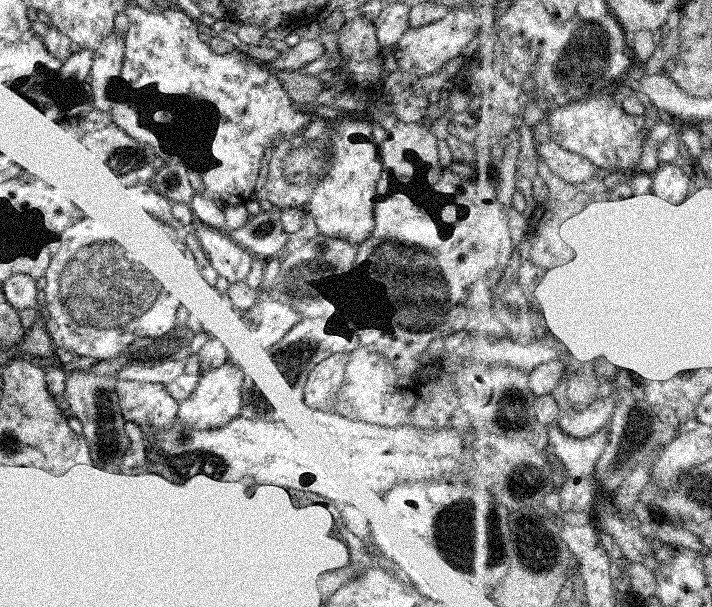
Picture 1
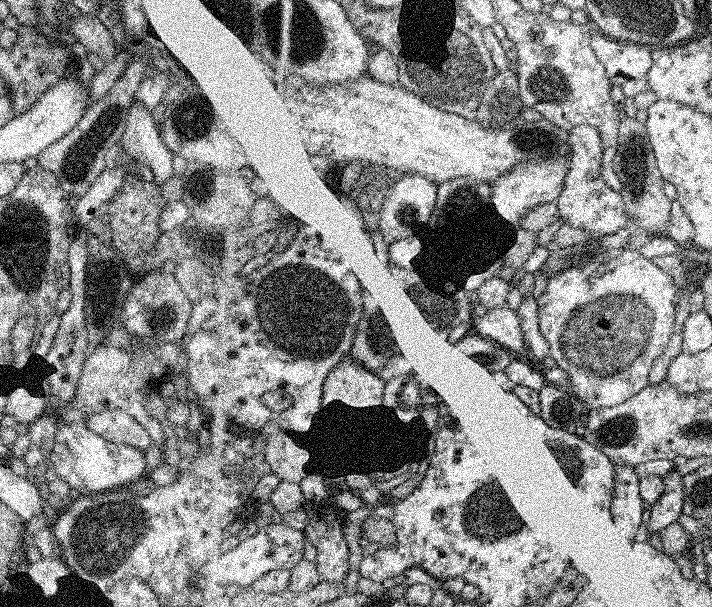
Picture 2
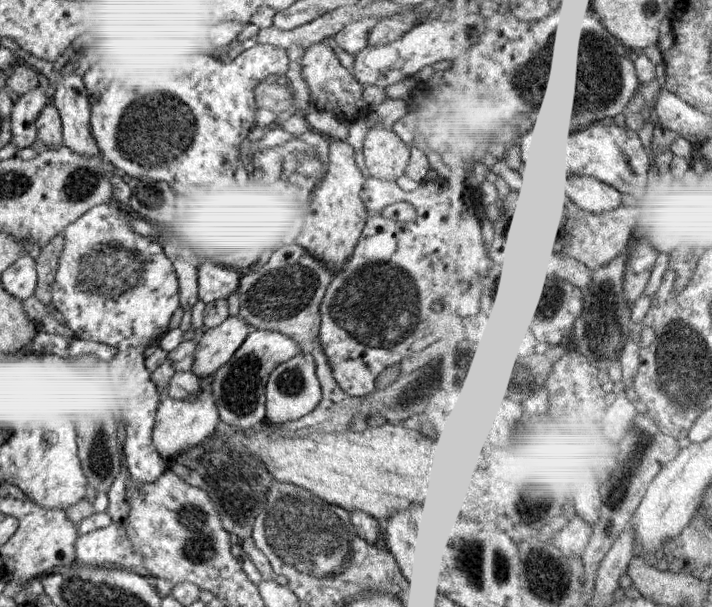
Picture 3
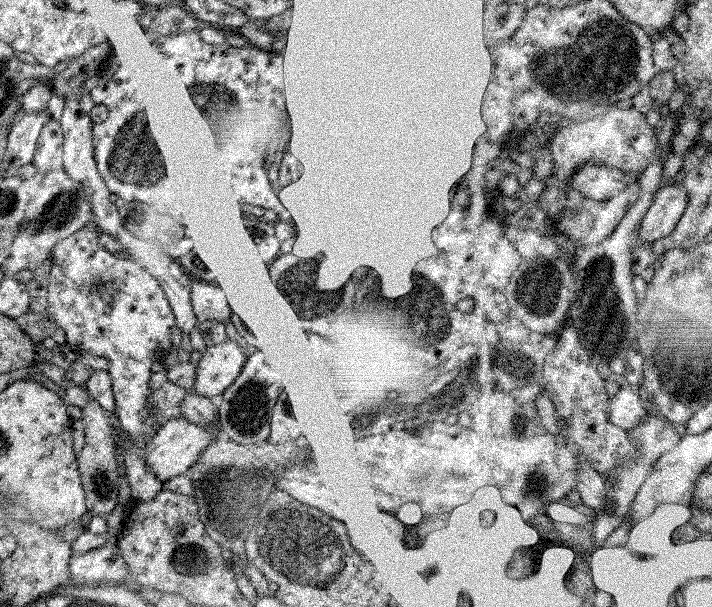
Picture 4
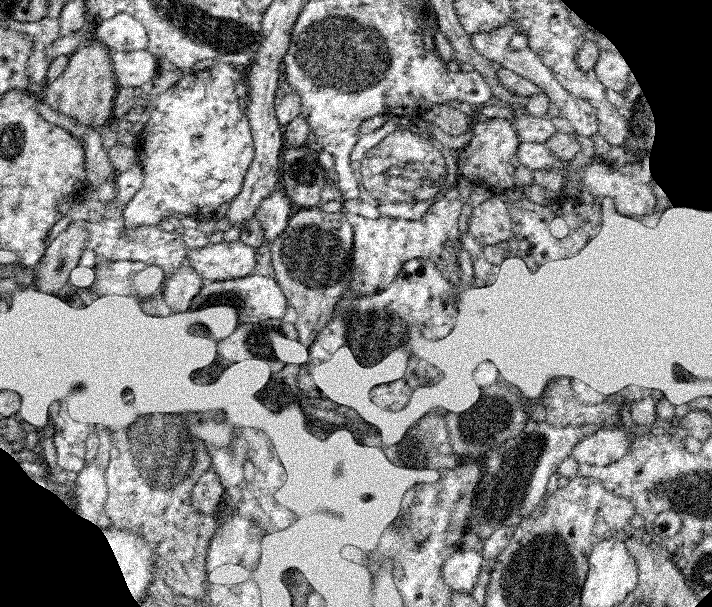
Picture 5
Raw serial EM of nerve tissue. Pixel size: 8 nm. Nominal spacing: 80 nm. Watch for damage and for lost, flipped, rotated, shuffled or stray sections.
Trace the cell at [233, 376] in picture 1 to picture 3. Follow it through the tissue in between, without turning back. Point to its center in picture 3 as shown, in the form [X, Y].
[178, 425]

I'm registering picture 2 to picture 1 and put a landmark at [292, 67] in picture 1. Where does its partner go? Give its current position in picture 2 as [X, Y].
[386, 556]

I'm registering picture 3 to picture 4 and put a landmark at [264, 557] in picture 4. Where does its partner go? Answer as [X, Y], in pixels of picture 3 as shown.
[273, 549]

